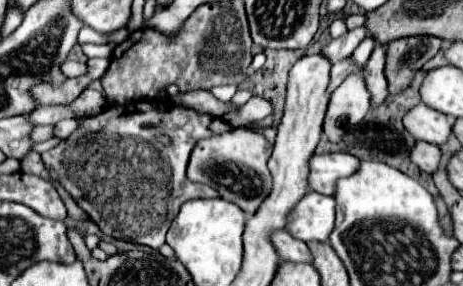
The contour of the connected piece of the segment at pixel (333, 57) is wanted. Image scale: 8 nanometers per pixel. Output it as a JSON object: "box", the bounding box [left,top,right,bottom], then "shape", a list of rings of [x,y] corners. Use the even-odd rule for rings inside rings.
{"box":[322,25,366,63],"shape":[[[362,25],[362,27],[356,27],[356,29],[350,29],[350,31],[344,33],[342,37],[332,39],[332,41],[322,49],[322,53],[324,53],[332,63],[336,63],[336,61],[348,57],[348,55],[358,47],[358,43],[360,43],[364,37],[366,37],[366,27],[364,27],[364,25]]]}

